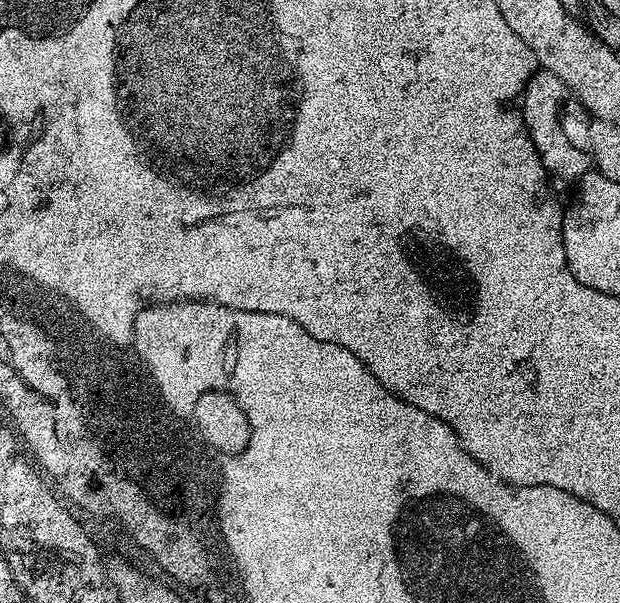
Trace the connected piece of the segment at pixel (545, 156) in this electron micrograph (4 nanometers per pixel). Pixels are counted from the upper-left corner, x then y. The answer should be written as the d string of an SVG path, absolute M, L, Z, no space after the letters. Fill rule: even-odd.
M539 68L529 78L521 97L521 111L523 126L531 136L533 146L539 151L539 157L548 173L559 176L572 176L578 178L592 171L591 157L563 133L563 121L559 103L565 97L565 89L561 78L557 74L549 74L549 70Z

